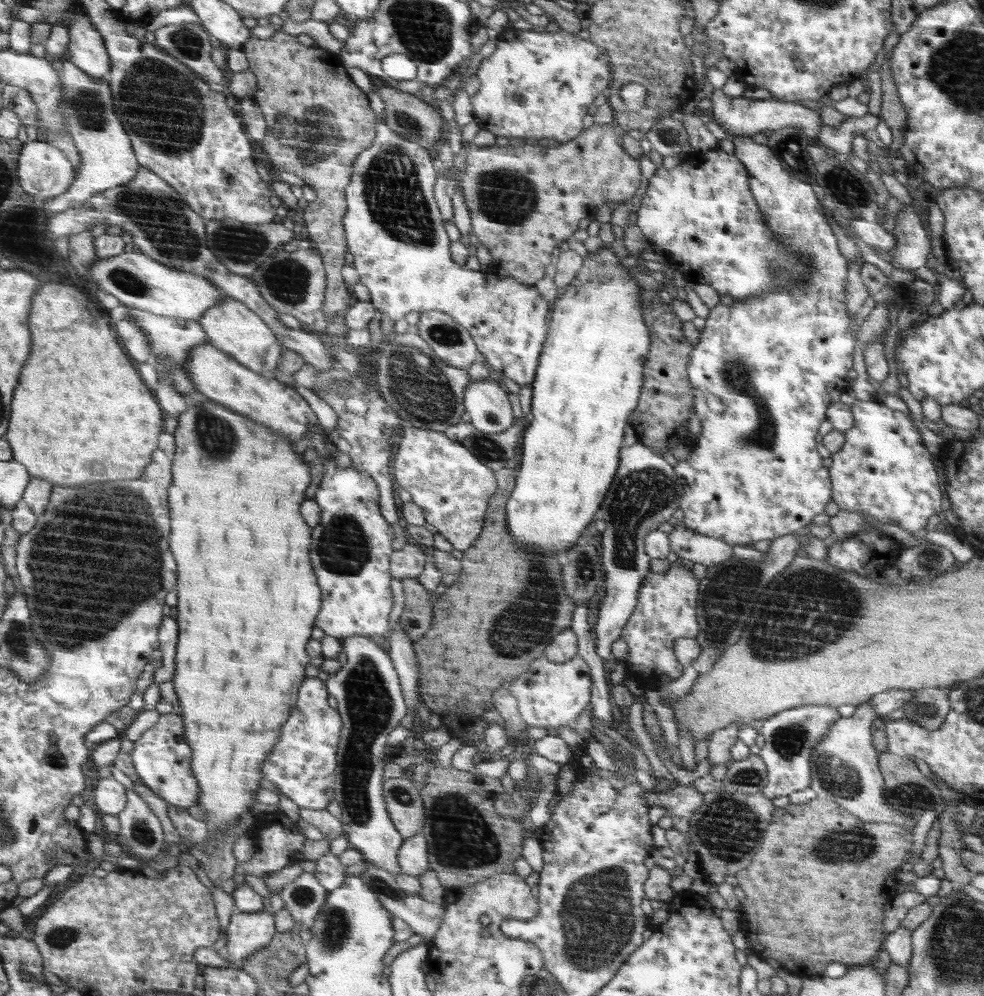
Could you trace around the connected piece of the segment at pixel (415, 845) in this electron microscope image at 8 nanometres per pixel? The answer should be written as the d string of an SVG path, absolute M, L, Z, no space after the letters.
M420 832L405 839L397 852L397 860L400 862L401 872L410 876L422 875L429 869L427 857L427 840Z

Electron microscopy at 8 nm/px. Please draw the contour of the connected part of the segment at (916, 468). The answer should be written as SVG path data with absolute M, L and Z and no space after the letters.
M878 400L854 401L850 406L854 415L854 428L845 432L845 444L830 457L833 478L833 499L838 508L860 513L869 520L884 524L896 524L905 531L915 534L928 524L930 516L942 512L942 492L938 488L938 474L932 464L930 452L926 450L920 432L912 424L910 416L891 410Z

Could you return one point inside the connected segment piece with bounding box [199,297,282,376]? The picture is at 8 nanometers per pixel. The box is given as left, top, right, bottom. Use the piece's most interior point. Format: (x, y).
(231, 325)

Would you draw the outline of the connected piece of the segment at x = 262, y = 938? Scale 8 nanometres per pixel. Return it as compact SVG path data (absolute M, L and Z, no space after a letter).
M266 910L240 914L236 912L234 919L230 923L228 932L228 944L224 953L231 960L233 966L224 966L223 968L237 968L240 963L243 963L248 957L254 955L254 952L258 952L260 948L266 948L271 944L274 935L277 933L276 921Z

